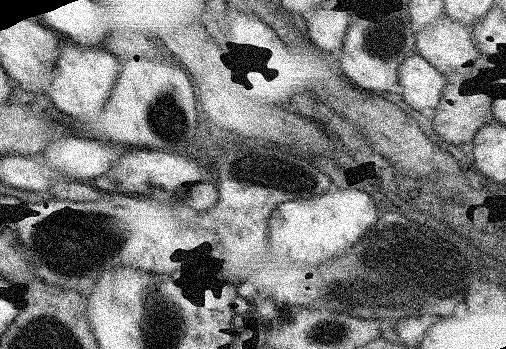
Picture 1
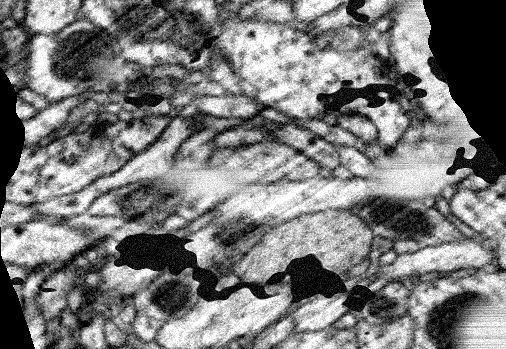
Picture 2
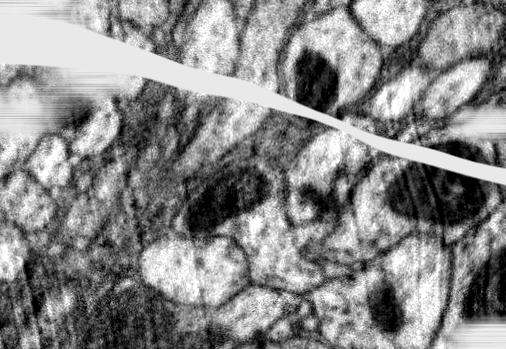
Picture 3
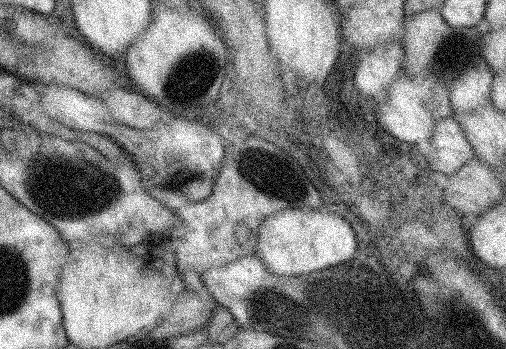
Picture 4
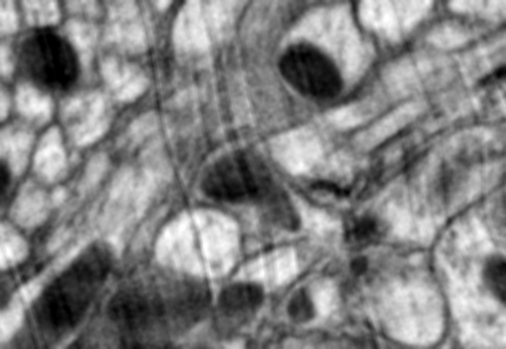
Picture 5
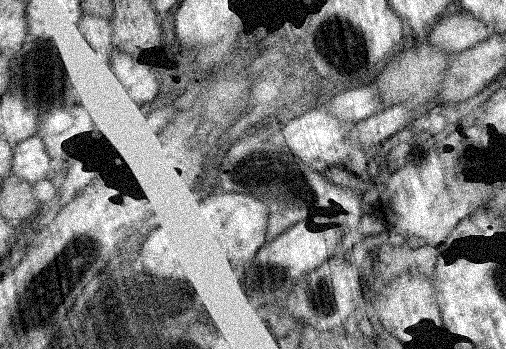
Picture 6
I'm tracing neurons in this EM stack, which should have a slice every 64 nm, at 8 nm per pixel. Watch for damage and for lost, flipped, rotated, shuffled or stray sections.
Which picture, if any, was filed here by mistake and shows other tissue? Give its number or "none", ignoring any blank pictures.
2

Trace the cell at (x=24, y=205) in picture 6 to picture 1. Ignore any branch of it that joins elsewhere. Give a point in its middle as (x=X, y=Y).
(x=462, y=108)

